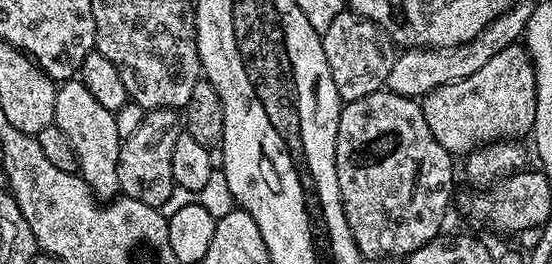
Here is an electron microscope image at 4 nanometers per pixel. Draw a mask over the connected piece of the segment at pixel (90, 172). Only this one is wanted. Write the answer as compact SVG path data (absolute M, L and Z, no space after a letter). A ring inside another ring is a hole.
M67 80L58 86L54 125L68 136L68 144L72 144L76 152L78 173L100 200L113 200L120 194L118 161L124 140L116 128L114 116L115 111L103 108L80 80Z

